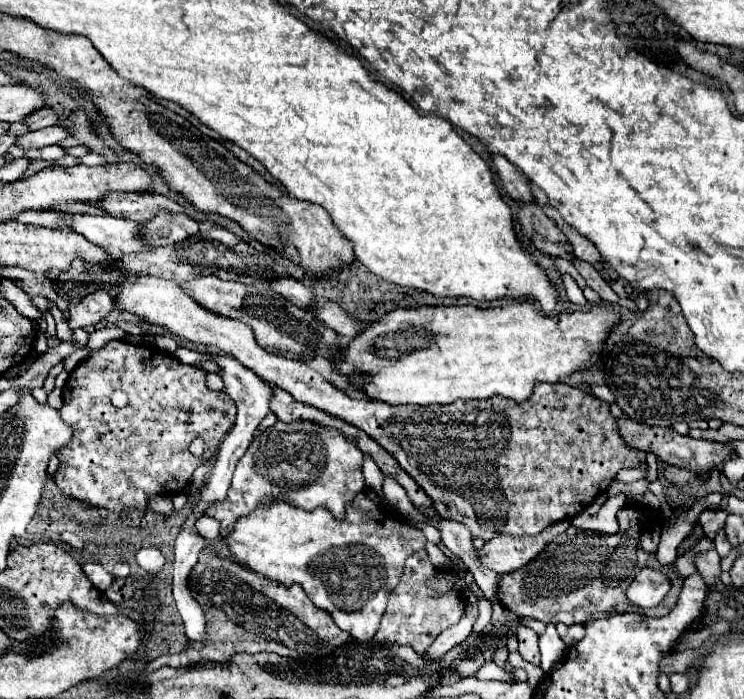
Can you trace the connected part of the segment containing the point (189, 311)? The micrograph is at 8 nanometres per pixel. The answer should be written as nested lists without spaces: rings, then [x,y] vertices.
[[[133,273],[125,275],[125,281],[121,281],[119,285],[113,285],[111,293],[117,309],[147,319],[147,323],[159,325],[167,333],[187,339],[191,343],[217,347],[225,355],[237,359],[247,369],[255,371],[263,381],[291,393],[297,401],[317,407],[327,415],[343,419],[345,423],[365,431],[385,451],[389,451],[397,459],[397,463],[417,481],[417,485],[433,499],[435,511],[441,515],[441,519],[463,523],[473,537],[481,537],[483,541],[493,539],[499,533],[497,527],[505,527],[505,531],[513,535],[538,535],[555,521],[571,519],[577,513],[585,511],[595,497],[607,491],[619,469],[639,467],[645,463],[643,451],[625,447],[615,417],[609,411],[609,403],[565,383],[539,383],[539,387],[535,387],[535,395],[531,395],[531,399],[523,403],[515,403],[513,399],[497,395],[485,401],[455,401],[451,405],[435,407],[389,405],[383,401],[351,399],[345,391],[335,389],[323,375],[319,375],[303,361],[287,359],[283,355],[259,349],[251,335],[251,327],[235,319],[219,319],[219,315],[213,315],[211,311],[201,307],[173,281]]]

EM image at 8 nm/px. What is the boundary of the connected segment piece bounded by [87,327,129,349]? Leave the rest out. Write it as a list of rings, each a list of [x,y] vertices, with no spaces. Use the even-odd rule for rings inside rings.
[[[105,327],[105,329],[97,329],[91,333],[87,347],[91,349],[101,349],[107,341],[111,339],[129,339],[129,333],[119,329],[119,327]]]

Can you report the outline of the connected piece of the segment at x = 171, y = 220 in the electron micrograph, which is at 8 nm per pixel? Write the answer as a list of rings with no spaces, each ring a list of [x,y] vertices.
[[[161,211],[155,219],[145,223],[145,237],[155,247],[165,247],[173,243],[181,243],[199,233],[199,223],[183,213]]]

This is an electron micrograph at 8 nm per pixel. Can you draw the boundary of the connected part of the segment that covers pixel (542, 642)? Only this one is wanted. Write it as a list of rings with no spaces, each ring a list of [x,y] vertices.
[[[552,623],[547,625],[543,635],[539,635],[539,647],[541,647],[541,669],[546,674],[549,671],[555,671],[565,661],[565,655],[569,649]]]

